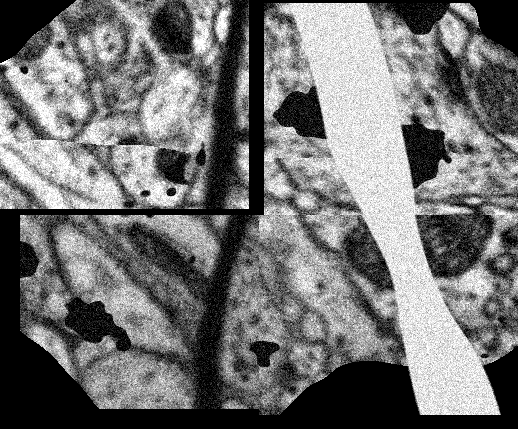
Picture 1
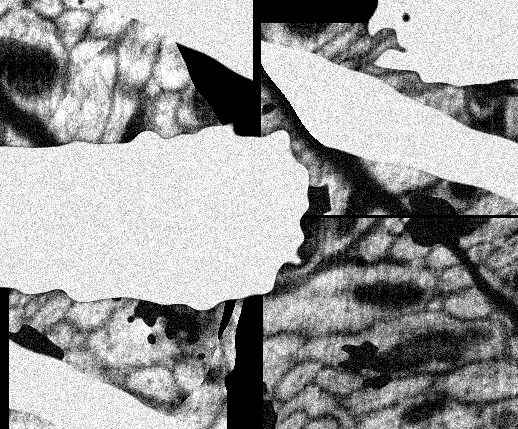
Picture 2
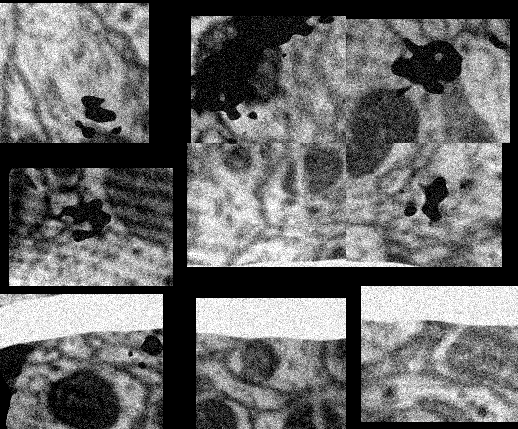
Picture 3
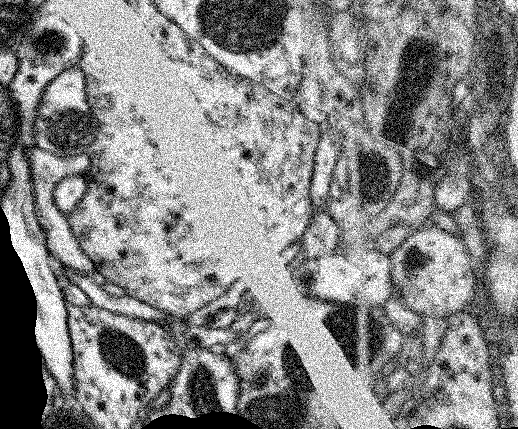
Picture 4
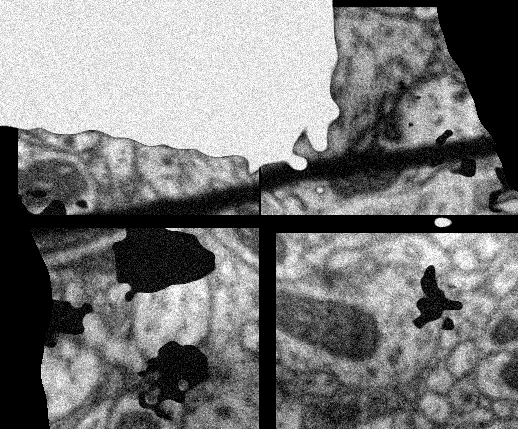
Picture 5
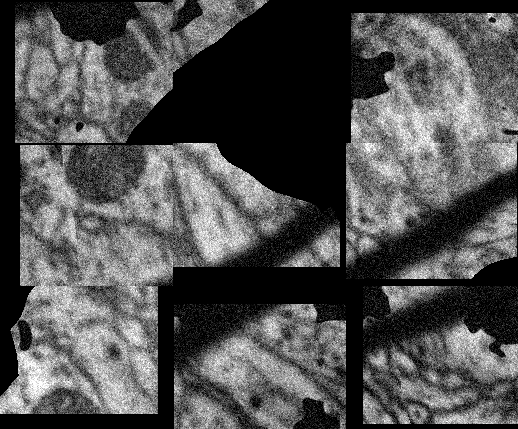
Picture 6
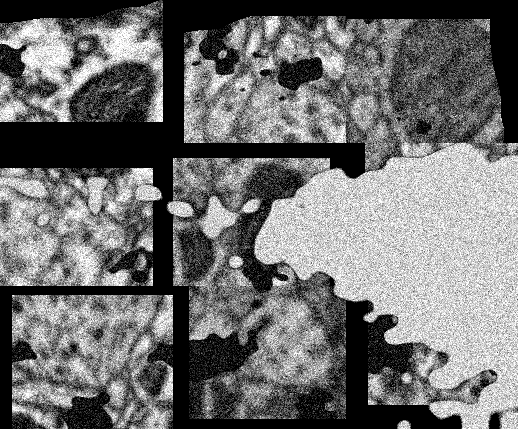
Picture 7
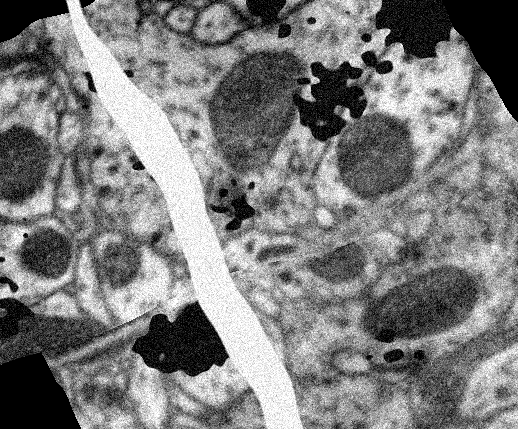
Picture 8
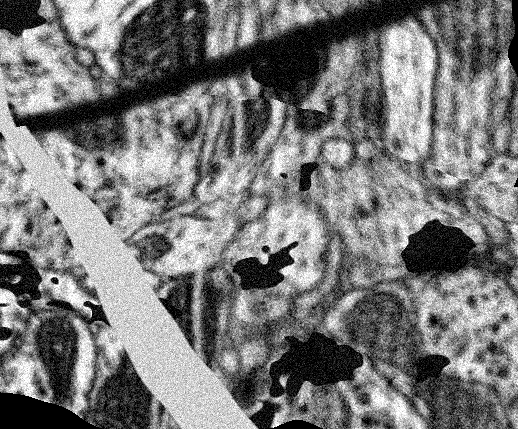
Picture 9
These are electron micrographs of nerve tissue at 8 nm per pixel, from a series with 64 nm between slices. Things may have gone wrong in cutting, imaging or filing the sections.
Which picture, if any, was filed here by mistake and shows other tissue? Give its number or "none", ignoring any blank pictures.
2

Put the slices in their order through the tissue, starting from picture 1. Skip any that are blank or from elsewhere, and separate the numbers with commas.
1, 6, 4, 7, 5, 9, 3, 8

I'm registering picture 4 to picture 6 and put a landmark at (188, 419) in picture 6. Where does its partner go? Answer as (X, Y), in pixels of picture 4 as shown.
(454, 330)

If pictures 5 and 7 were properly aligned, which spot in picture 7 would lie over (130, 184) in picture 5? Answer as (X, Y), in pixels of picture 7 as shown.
(114, 395)

